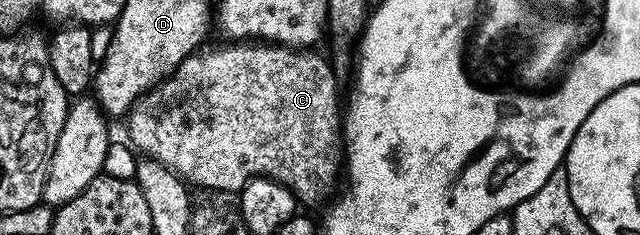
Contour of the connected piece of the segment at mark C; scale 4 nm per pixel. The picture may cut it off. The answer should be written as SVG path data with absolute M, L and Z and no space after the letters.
M225 43L218 49L209 49L206 53L194 51L179 63L176 70L164 81L148 89L127 114L129 121L129 137L133 140L132 148L146 158L153 158L175 173L190 186L202 185L205 189L222 189L225 193L236 194L253 177L269 177L286 185L298 202L313 205L317 201L317 193L325 193L337 181L337 172L343 169L343 101L337 98L338 74L333 72L333 66L319 54L305 47L290 47L272 43Z

